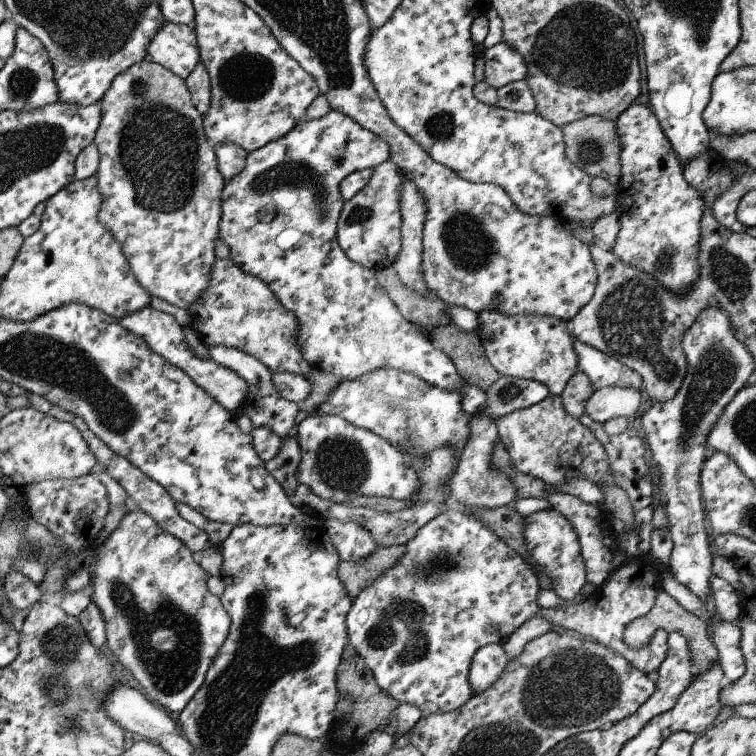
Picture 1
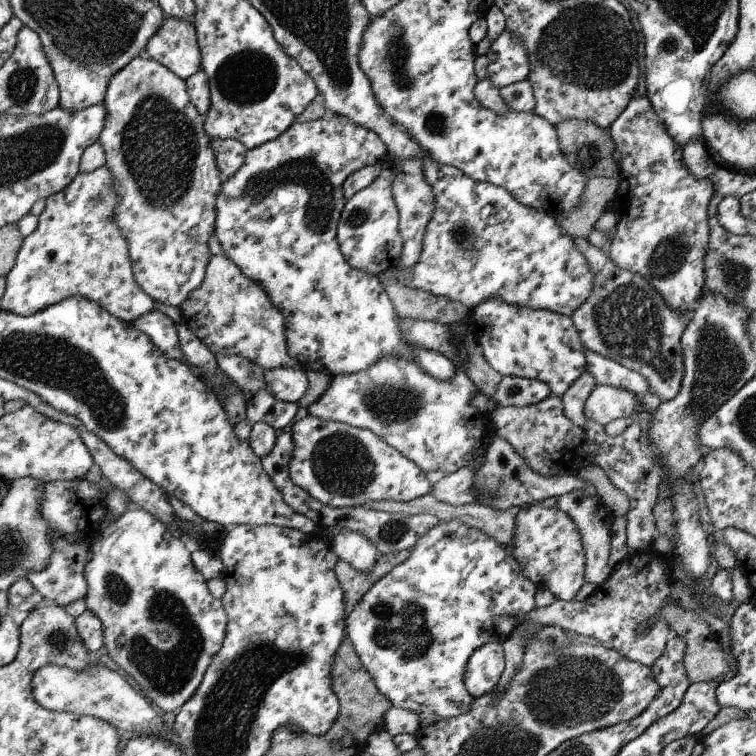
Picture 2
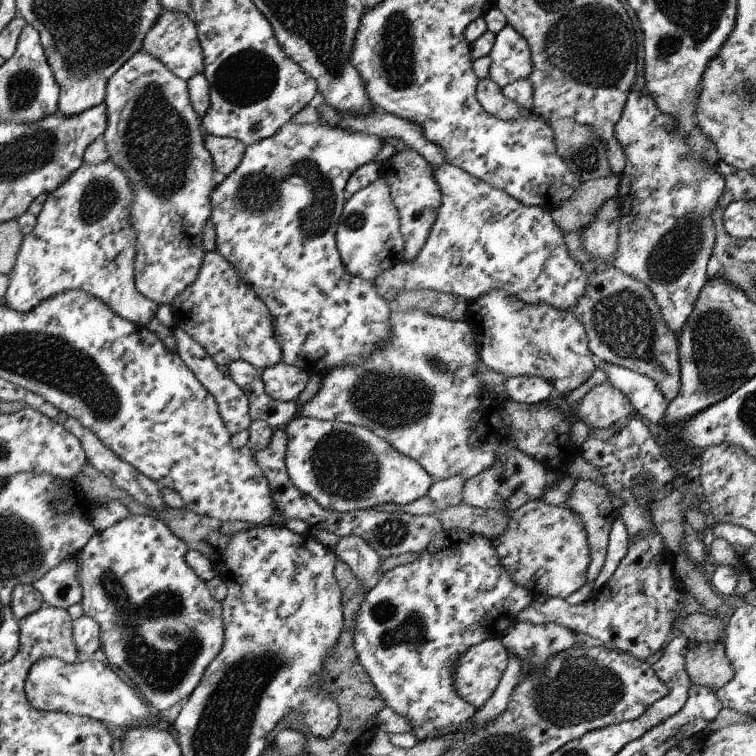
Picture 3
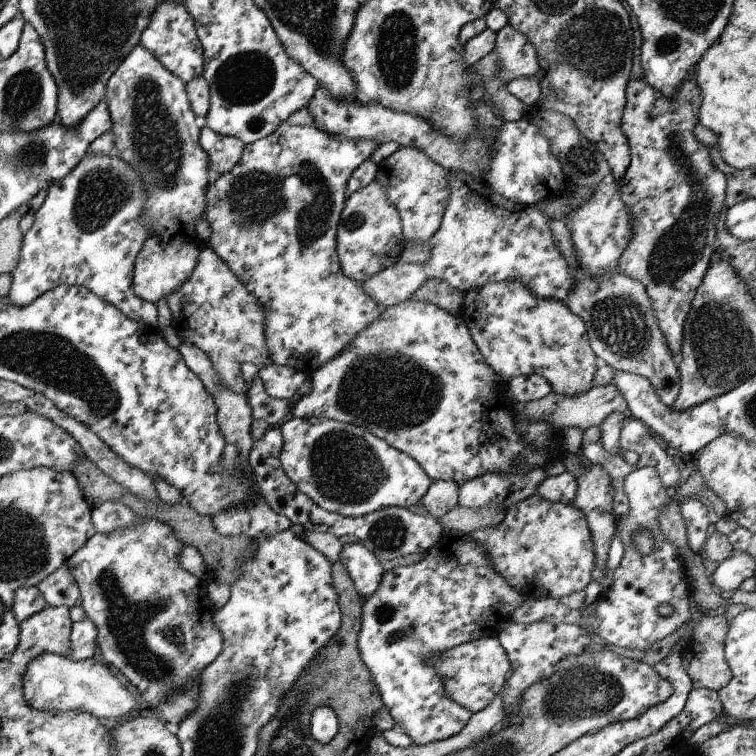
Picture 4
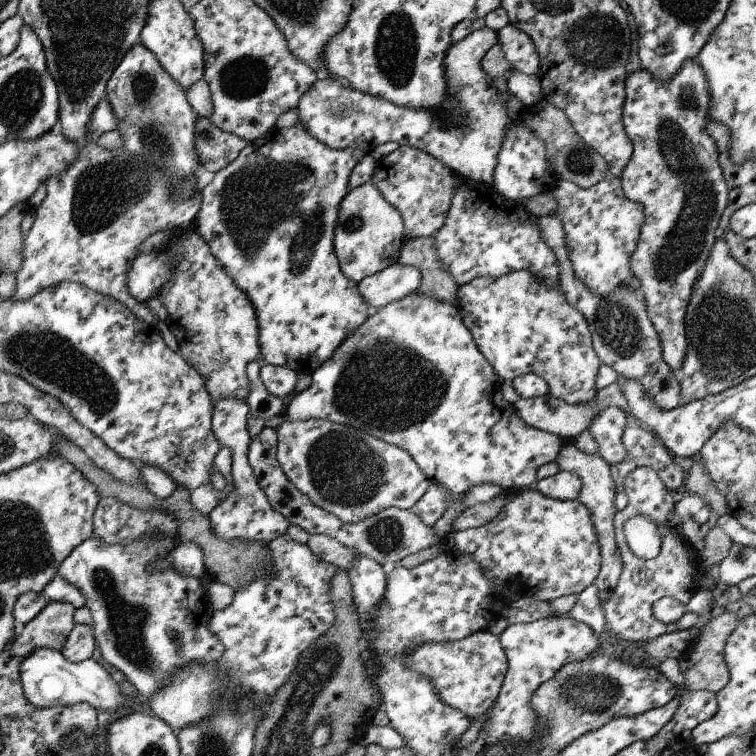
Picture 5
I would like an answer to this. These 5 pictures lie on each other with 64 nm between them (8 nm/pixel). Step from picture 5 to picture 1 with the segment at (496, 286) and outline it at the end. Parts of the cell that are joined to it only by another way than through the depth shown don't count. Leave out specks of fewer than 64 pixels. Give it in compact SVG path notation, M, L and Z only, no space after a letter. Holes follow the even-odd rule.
M480 310L474 330L484 348L489 364L506 377L517 377L543 383L551 395L560 395L567 381L578 372L578 358L573 344L575 338L567 333L567 321L551 315L506 315L496 310Z

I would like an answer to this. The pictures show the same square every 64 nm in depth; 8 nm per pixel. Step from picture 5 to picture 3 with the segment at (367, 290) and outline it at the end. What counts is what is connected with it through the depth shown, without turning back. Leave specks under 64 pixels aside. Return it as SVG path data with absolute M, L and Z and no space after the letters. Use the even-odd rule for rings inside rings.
M446 162L440 167L434 168L434 179L438 184L441 191L440 205L438 208L435 222L431 225L427 240L423 243L423 246L419 249L418 255L410 261L402 261L396 263L395 266L391 266L387 270L384 270L379 276L376 276L373 280L375 292L386 300L387 303L393 304L393 296L399 292L399 290L423 290L423 288L433 289L441 294L451 294L456 297L462 298L465 302L469 303L471 299L476 296L487 292L489 289L495 287L503 287L510 293L516 294L519 298L522 298L528 303L543 303L554 306L562 311L570 311L572 306L576 303L576 300L583 294L586 287L587 277L582 271L582 266L578 264L577 260L571 260L570 255L564 247L562 234L560 228L553 222L551 215L545 209L540 206L525 206L514 198L505 194L501 189L489 186L486 182L471 176L468 172L461 170L459 167L451 166Z

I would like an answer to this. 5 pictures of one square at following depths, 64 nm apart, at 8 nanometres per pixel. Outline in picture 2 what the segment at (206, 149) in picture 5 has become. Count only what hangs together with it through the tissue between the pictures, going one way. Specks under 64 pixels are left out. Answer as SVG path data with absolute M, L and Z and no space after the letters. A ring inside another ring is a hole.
M213 139L209 142L217 163L219 178L224 181L233 176L245 160L246 146L235 139Z

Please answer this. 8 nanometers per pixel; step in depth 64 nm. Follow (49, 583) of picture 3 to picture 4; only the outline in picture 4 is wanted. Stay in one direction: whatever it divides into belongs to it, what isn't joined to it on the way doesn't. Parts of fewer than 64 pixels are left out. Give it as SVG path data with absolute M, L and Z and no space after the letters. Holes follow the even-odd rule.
M64 564L36 587L51 606L65 605L70 608L81 604L80 592Z

